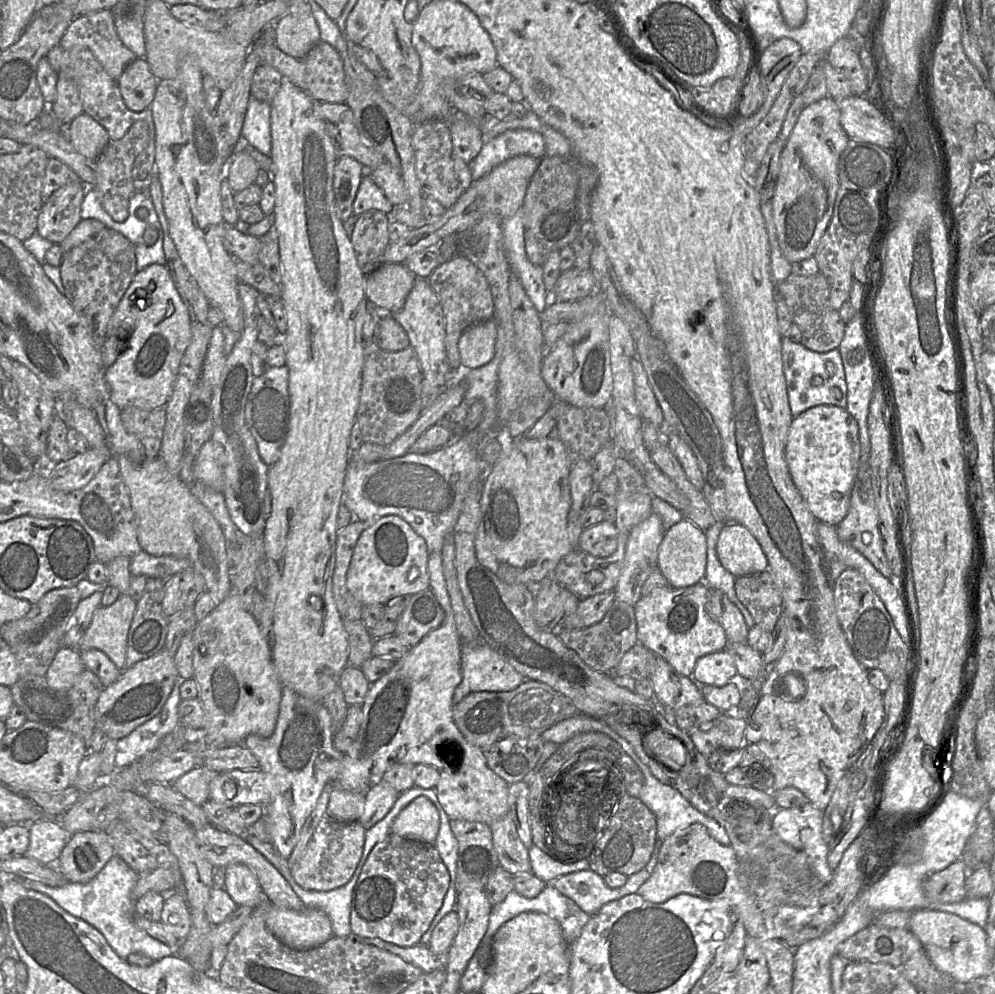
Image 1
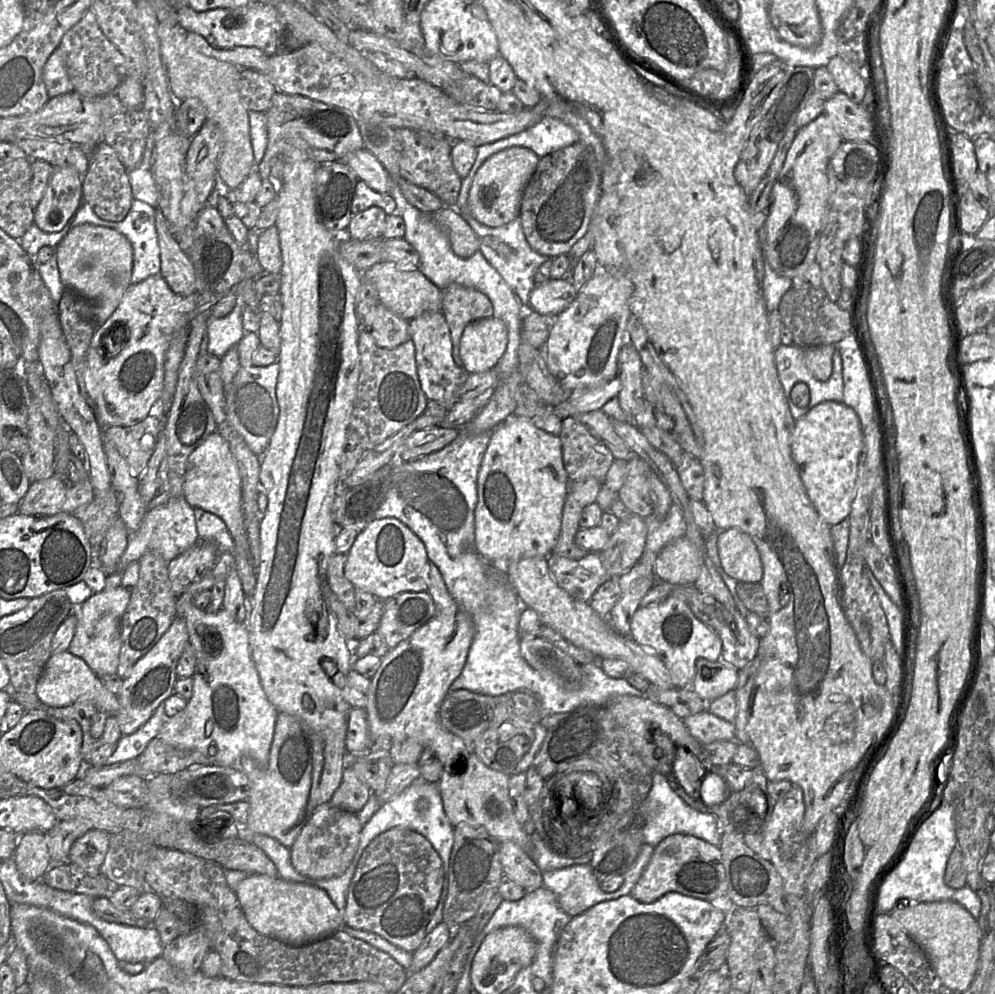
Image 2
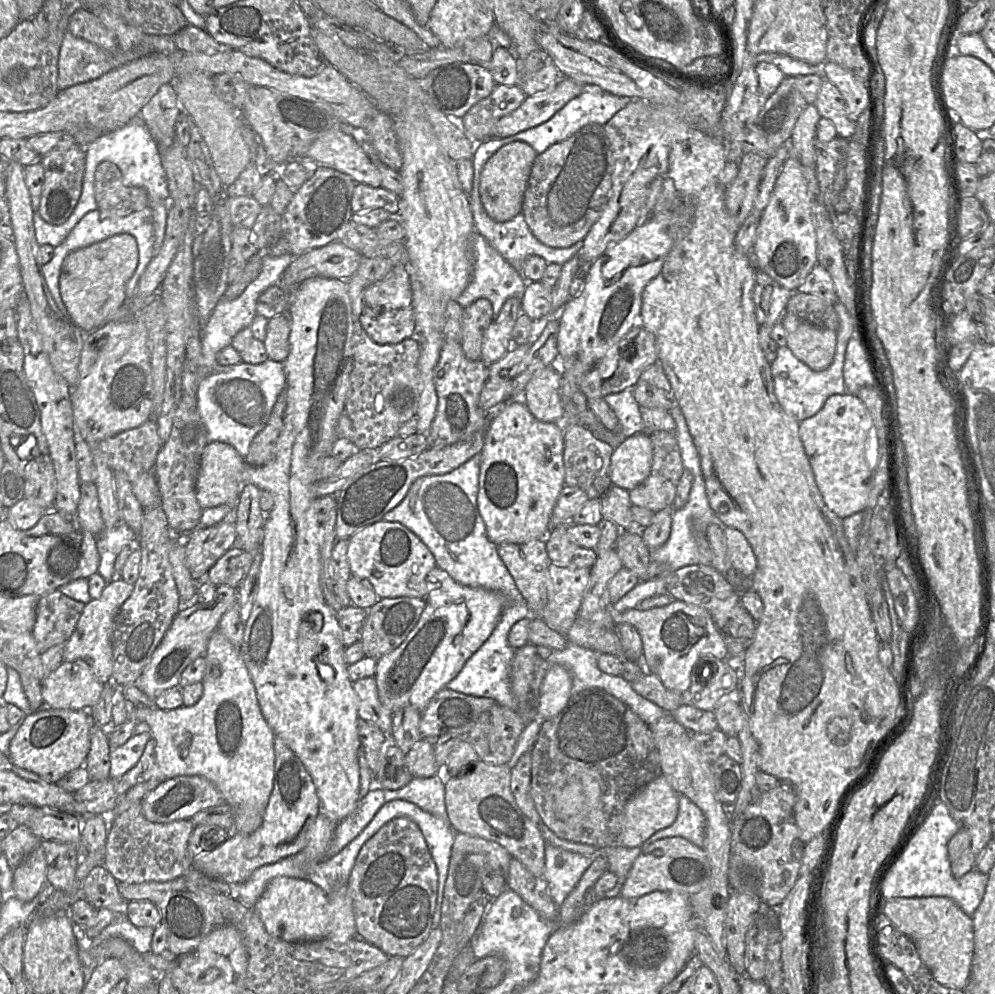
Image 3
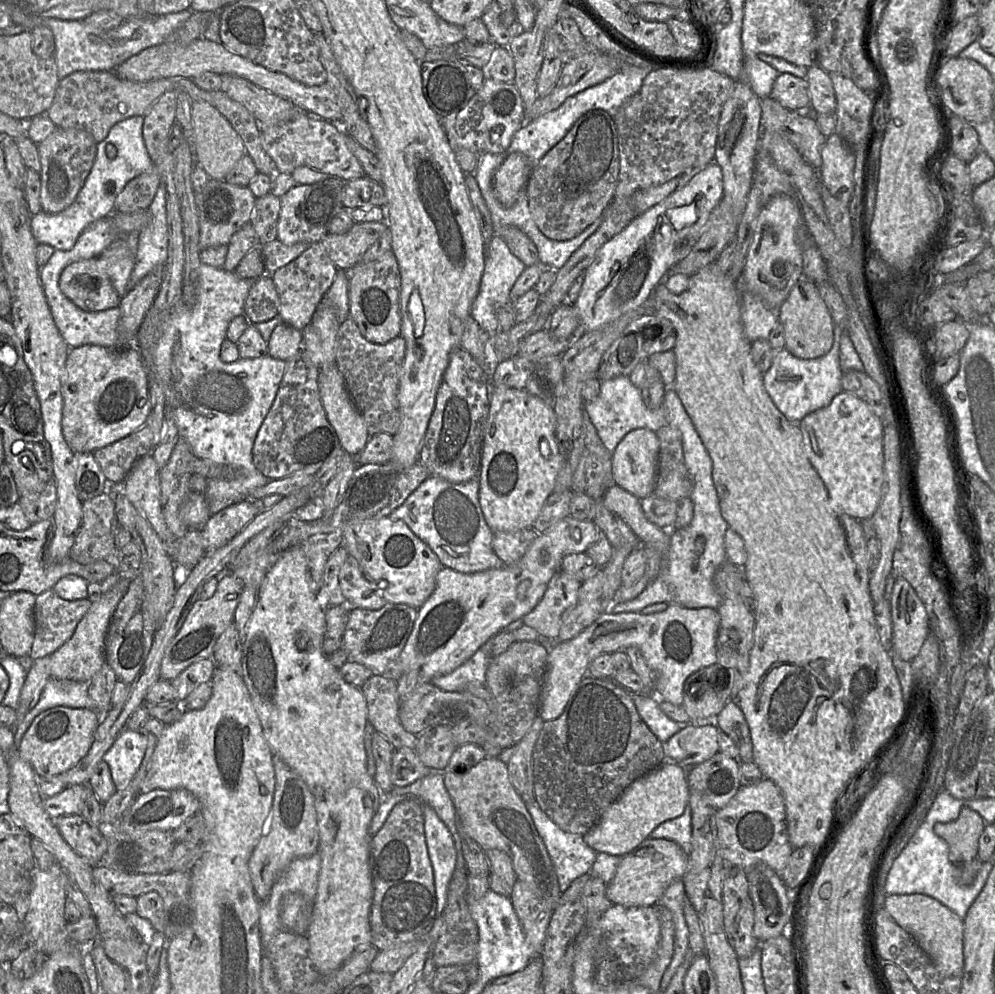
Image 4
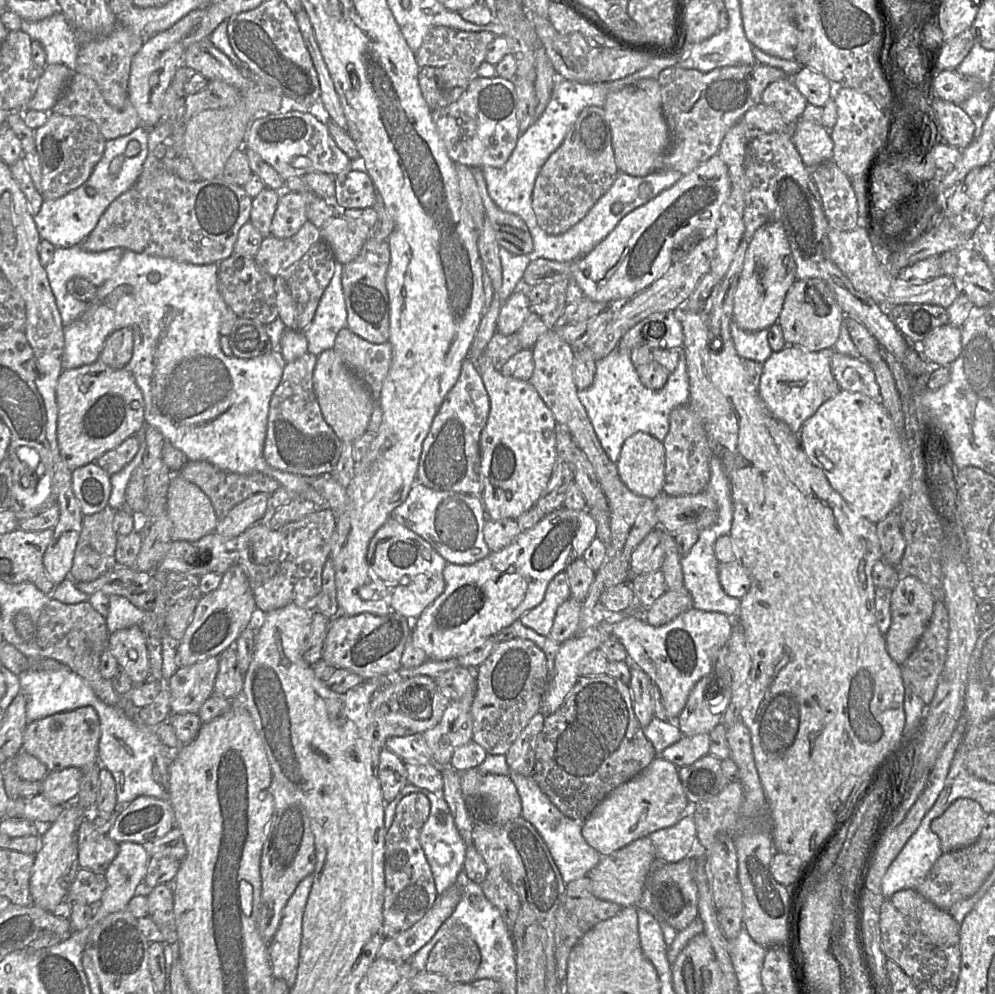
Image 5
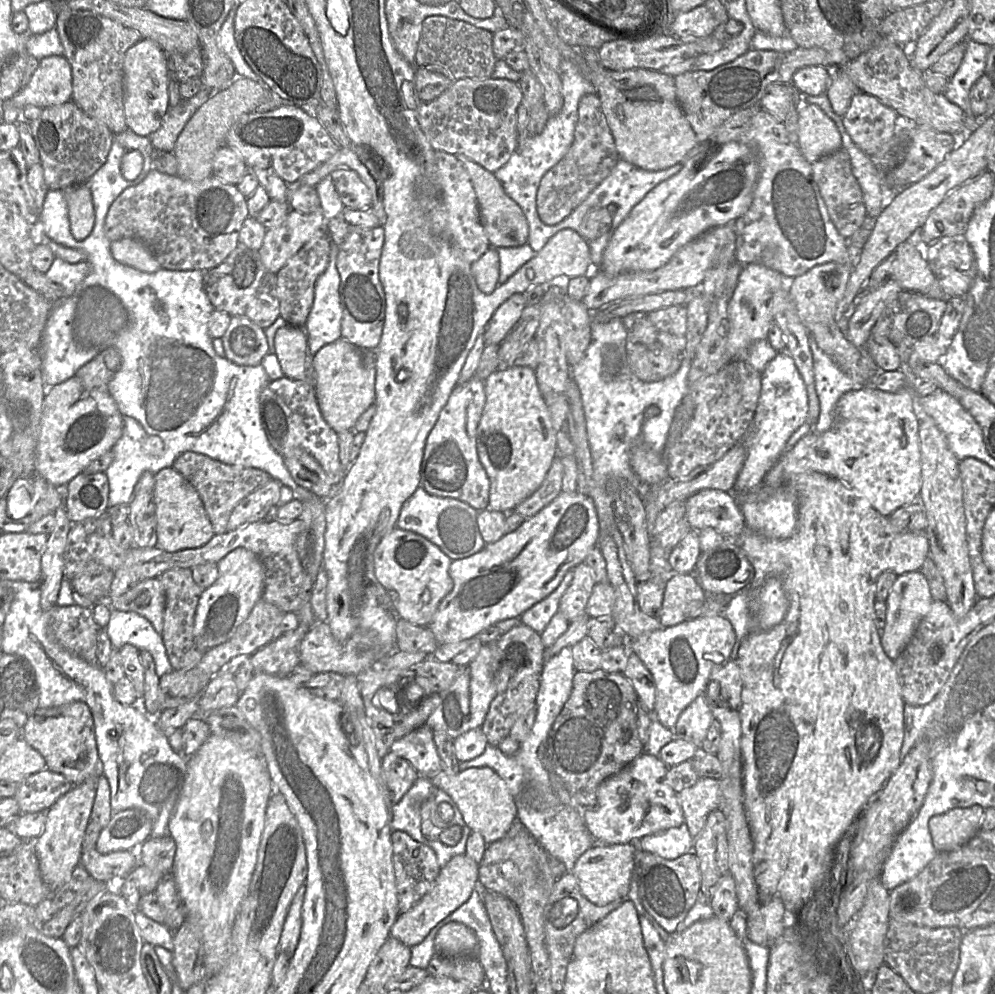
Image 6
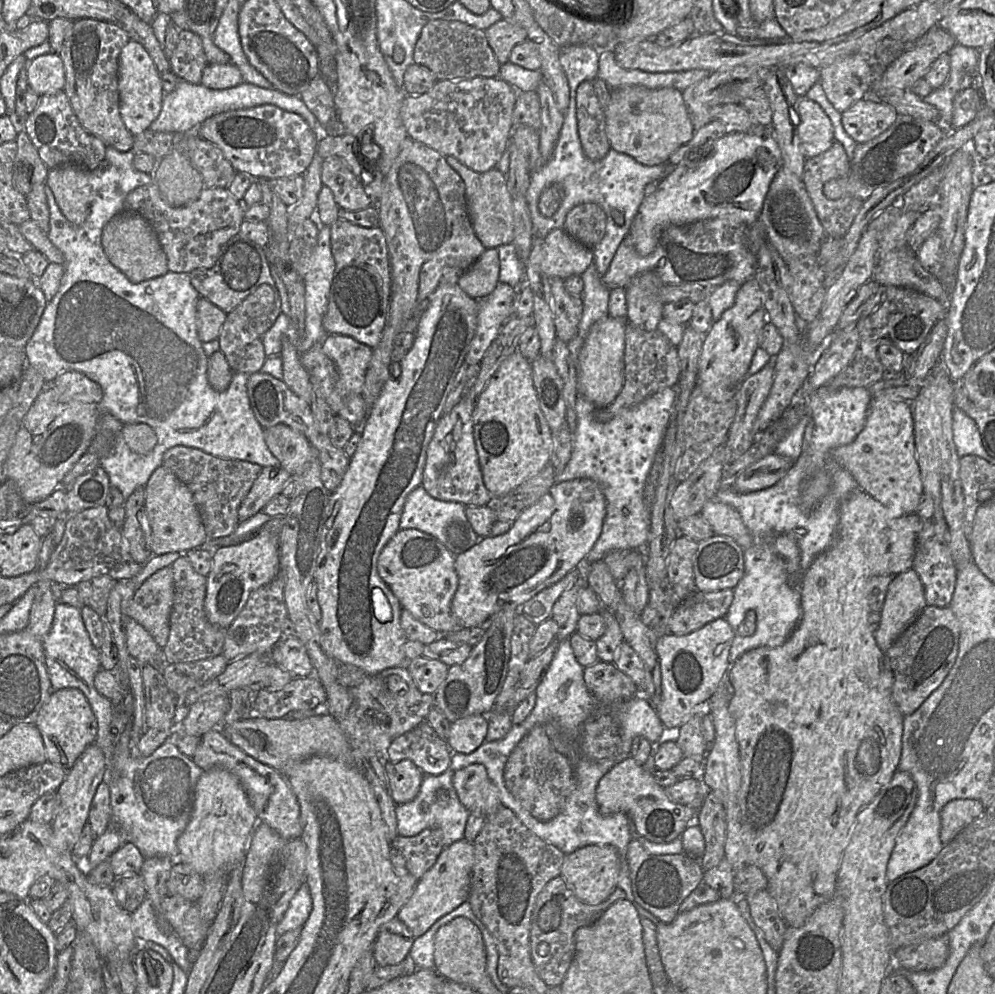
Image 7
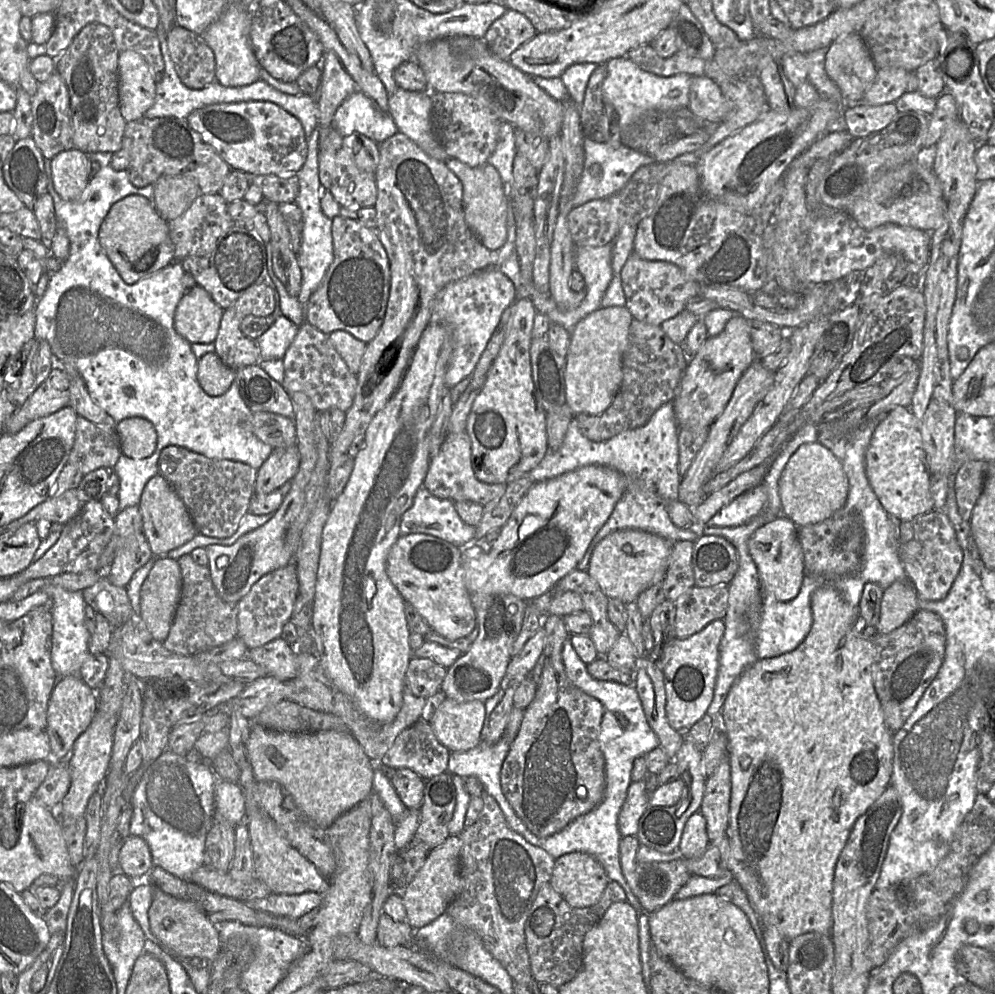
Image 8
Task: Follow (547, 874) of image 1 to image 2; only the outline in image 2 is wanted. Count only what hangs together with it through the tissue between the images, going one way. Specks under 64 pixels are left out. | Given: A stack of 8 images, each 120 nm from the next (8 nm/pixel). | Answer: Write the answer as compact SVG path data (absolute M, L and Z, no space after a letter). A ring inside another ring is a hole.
M536 832L532 833L530 837L530 857L542 873L573 865L589 864L592 859L592 852L578 858L569 858L558 855L545 845Z

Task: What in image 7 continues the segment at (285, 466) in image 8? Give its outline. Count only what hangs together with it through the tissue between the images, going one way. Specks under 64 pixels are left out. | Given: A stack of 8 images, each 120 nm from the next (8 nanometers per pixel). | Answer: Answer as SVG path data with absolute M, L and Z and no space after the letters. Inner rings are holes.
M282 466L263 467L249 493L239 506L239 521L243 522L261 512L274 497L281 494L285 484L290 479L294 480L292 475Z

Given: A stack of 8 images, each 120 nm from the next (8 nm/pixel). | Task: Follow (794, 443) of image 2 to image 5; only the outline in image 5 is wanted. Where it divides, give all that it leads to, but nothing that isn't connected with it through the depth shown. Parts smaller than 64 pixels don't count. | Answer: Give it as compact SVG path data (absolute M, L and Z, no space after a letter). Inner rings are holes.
M841 389L804 422L799 439L811 463L823 471L833 489L854 511L871 522L877 523L884 519L909 496L913 472L912 459L907 452L907 445L903 444L902 433L895 427L880 400Z

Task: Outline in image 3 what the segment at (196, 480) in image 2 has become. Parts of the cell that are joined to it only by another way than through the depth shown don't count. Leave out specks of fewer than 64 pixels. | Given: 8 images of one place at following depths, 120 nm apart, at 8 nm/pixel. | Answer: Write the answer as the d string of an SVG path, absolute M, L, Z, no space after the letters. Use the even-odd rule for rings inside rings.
M207 442L196 482L196 497L202 509L220 505L236 508L243 485L240 474L245 458L229 444Z

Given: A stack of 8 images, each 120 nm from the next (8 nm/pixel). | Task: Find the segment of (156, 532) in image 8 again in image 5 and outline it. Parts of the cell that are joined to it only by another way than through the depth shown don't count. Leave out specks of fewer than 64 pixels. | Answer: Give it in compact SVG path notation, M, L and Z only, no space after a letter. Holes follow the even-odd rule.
M173 473L167 491L167 511L172 522L173 541L197 541L215 531L218 518L208 496L194 483Z

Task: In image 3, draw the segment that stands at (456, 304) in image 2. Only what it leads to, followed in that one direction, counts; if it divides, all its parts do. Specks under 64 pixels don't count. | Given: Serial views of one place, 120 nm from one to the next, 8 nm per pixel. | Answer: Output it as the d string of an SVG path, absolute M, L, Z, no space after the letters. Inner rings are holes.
M479 298L463 308L460 345L469 360L480 360L483 335L492 320L492 305L487 299Z

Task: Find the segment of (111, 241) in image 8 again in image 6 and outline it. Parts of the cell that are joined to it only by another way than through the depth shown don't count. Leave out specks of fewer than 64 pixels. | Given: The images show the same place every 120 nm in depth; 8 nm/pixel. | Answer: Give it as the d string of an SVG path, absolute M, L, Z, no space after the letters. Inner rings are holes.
M136 239L113 241L110 251L116 261L142 272L153 273L162 268L144 244Z

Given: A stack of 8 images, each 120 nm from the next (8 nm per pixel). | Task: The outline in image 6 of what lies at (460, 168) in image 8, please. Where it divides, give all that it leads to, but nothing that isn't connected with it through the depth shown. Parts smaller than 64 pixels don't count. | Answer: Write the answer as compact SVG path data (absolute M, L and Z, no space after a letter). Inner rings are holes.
M456 156L470 176L476 193L481 221L490 247L518 247L528 242L528 223L520 207L505 193L495 175L464 156Z

